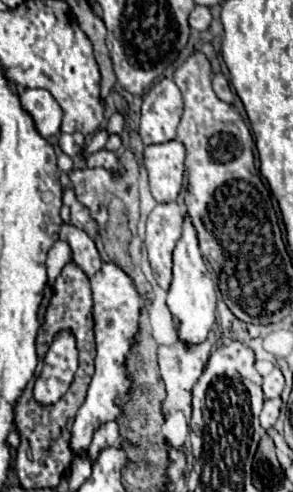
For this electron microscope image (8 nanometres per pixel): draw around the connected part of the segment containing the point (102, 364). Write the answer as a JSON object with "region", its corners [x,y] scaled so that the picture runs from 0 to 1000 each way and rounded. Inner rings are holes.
{"region":[[[348,535],[341,551],[328,551],[307,563],[307,575],[321,604],[321,677],[328,677],[334,722],[328,722],[328,758],[300,787],[294,815],[259,839],[239,900],[232,900],[246,925],[259,929],[294,929],[321,876],[341,872],[355,860],[389,856],[410,843],[410,827],[396,827],[389,811],[403,807],[410,787],[444,787],[444,770],[423,762],[423,726],[471,673],[471,644],[485,616],[444,563],[416,555],[416,547],[403,547],[389,535]]]}

